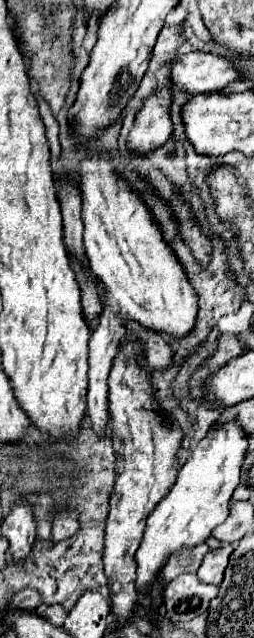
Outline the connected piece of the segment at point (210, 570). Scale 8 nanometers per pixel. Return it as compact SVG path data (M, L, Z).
M222 545L214 551L208 551L206 557L202 559L202 565L198 569L198 577L200 581L212 583L212 585L220 585L222 577L224 577L224 569L228 565L228 557L232 553L232 545Z

